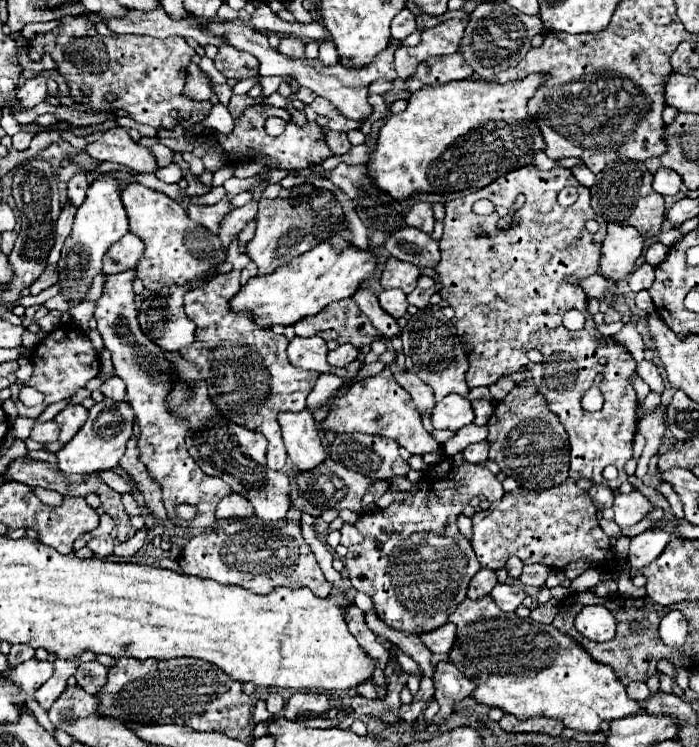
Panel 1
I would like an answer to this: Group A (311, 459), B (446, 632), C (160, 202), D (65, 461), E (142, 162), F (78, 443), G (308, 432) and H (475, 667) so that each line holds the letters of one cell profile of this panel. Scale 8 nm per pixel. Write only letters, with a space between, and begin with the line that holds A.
A G
B
C
D F
E
H

